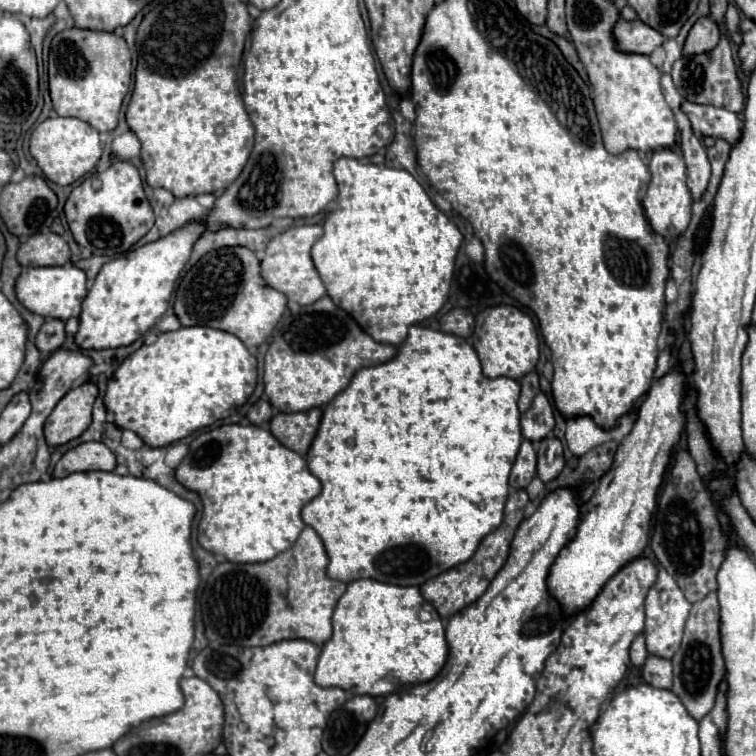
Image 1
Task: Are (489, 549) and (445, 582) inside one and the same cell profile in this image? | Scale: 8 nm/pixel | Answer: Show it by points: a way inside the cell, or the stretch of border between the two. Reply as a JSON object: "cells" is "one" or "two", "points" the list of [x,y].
{"cells":"one","points":[[456,577]]}

